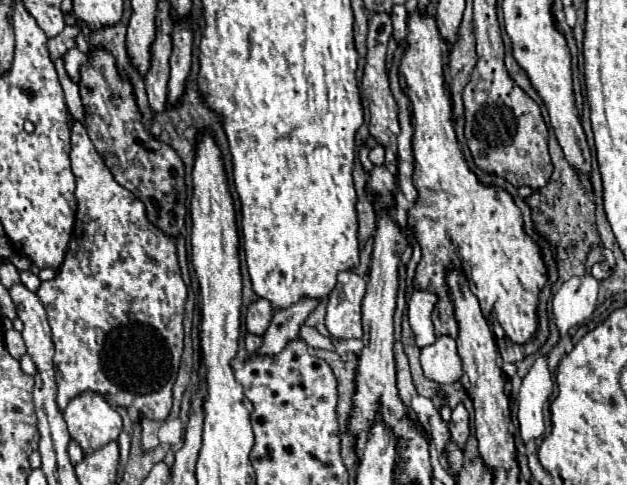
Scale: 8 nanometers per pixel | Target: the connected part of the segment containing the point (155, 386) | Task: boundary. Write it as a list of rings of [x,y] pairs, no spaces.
[[[75,121],[73,129],[71,129],[71,165],[73,165],[73,175],[77,179],[77,215],[75,215],[75,227],[73,227],[73,237],[71,243],[67,247],[65,253],[65,261],[59,267],[55,279],[51,281],[43,281],[41,287],[37,289],[37,295],[43,301],[43,307],[47,311],[47,319],[51,325],[51,333],[53,333],[53,345],[55,345],[55,381],[57,381],[57,407],[61,409],[61,413],[65,411],[67,403],[73,397],[79,397],[81,393],[97,393],[101,397],[105,397],[105,401],[109,405],[115,407],[135,407],[141,415],[155,419],[155,421],[165,421],[169,411],[171,411],[171,387],[175,383],[177,377],[177,369],[181,363],[181,353],[183,353],[183,309],[185,309],[185,299],[187,299],[187,287],[181,279],[181,271],[179,271],[179,263],[177,263],[177,249],[175,249],[175,239],[165,235],[163,231],[159,231],[157,227],[153,227],[147,217],[145,217],[145,207],[143,203],[127,189],[123,189],[113,175],[109,173],[109,167],[105,165],[105,161],[101,161],[101,155],[95,151],[93,141],[87,135],[87,129]]]

